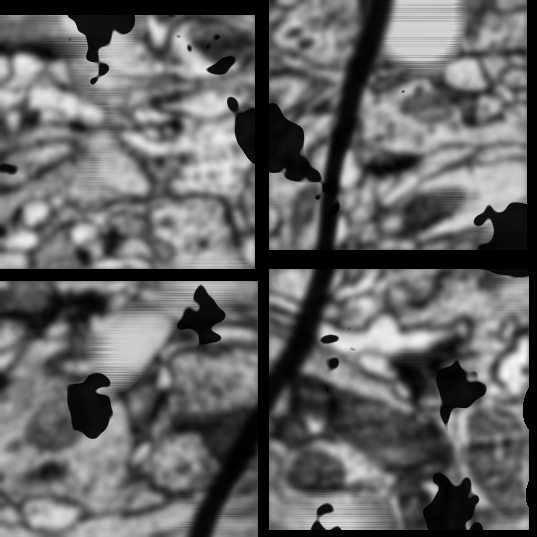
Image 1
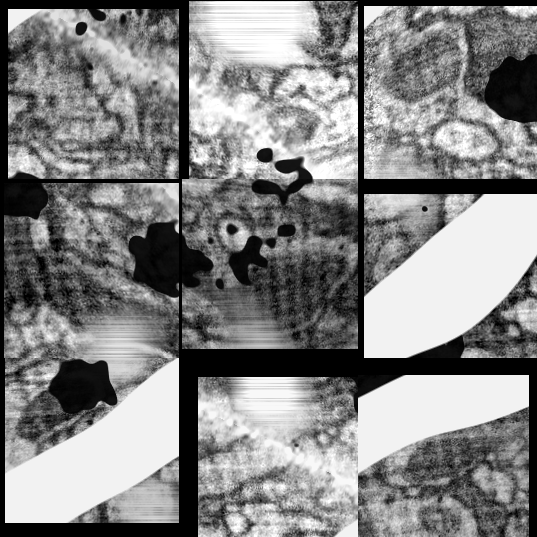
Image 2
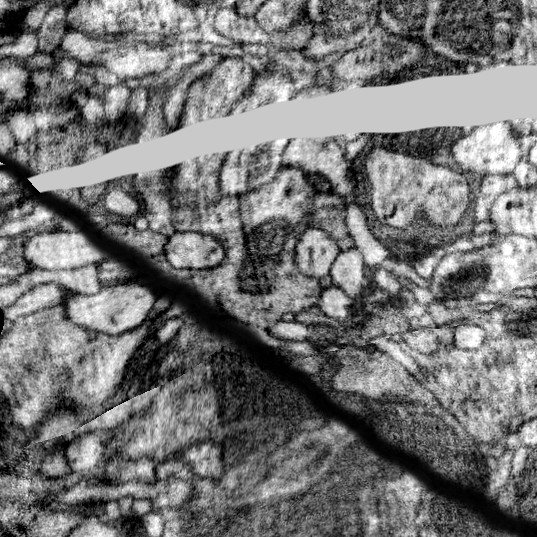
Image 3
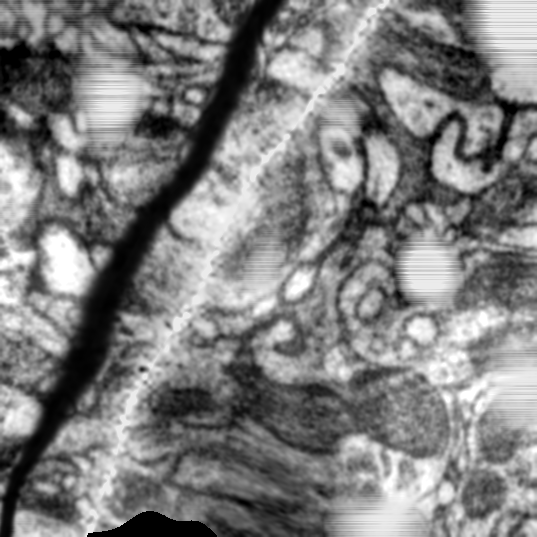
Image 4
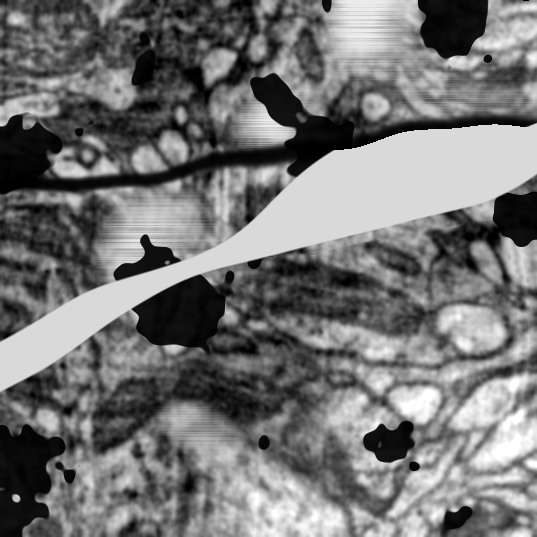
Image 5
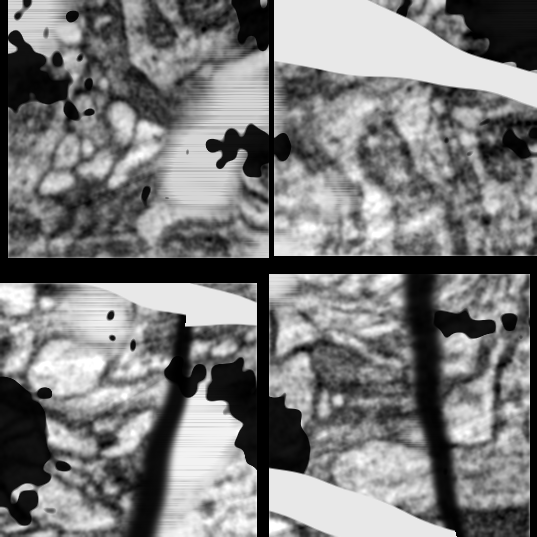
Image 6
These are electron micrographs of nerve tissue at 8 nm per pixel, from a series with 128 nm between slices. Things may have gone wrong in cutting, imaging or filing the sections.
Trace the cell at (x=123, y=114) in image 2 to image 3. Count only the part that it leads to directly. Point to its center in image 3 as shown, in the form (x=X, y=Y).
(x=190, y=251)

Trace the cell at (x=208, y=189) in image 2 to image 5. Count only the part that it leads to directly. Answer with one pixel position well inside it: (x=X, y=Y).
(x=478, y=330)

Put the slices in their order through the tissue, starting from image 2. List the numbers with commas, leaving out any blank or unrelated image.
2, 1, 3, 4, 5, 6

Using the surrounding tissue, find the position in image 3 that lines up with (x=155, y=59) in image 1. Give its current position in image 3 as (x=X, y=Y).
(x=137, y=17)

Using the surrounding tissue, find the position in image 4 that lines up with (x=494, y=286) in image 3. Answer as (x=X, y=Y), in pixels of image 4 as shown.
(x=510, y=225)

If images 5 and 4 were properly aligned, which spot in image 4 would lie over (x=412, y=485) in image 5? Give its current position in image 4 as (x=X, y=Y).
(x=92, y=445)

